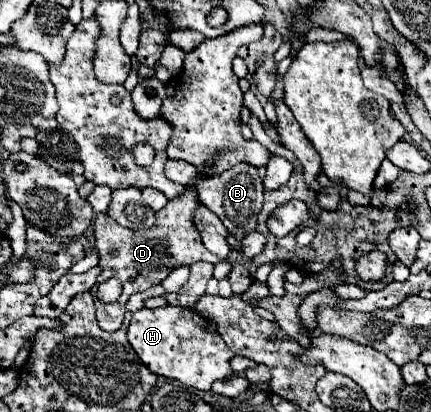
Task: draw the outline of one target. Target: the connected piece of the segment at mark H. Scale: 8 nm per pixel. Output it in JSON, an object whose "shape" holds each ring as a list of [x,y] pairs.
{"shape":[[[171,305],[159,309],[139,309],[133,313],[129,323],[129,343],[151,373],[177,379],[185,387],[209,391],[213,381],[225,379],[233,373],[229,367],[233,351],[229,351],[223,337],[211,329],[195,309],[181,309]]]}

